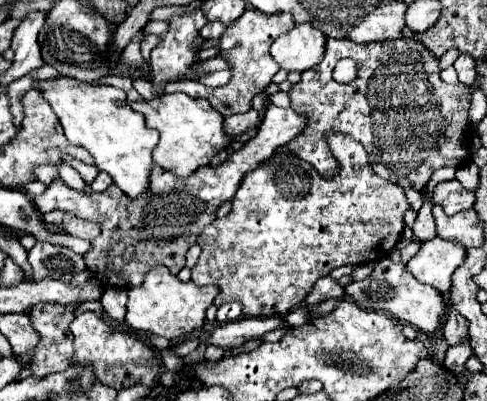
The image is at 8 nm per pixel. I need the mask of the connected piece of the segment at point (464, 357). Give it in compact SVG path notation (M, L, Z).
M463 342L459 346L451 346L447 350L447 356L445 356L445 366L449 372L455 372L455 376L459 380L465 378L465 362L469 360L471 356L471 350L469 350L469 342Z

